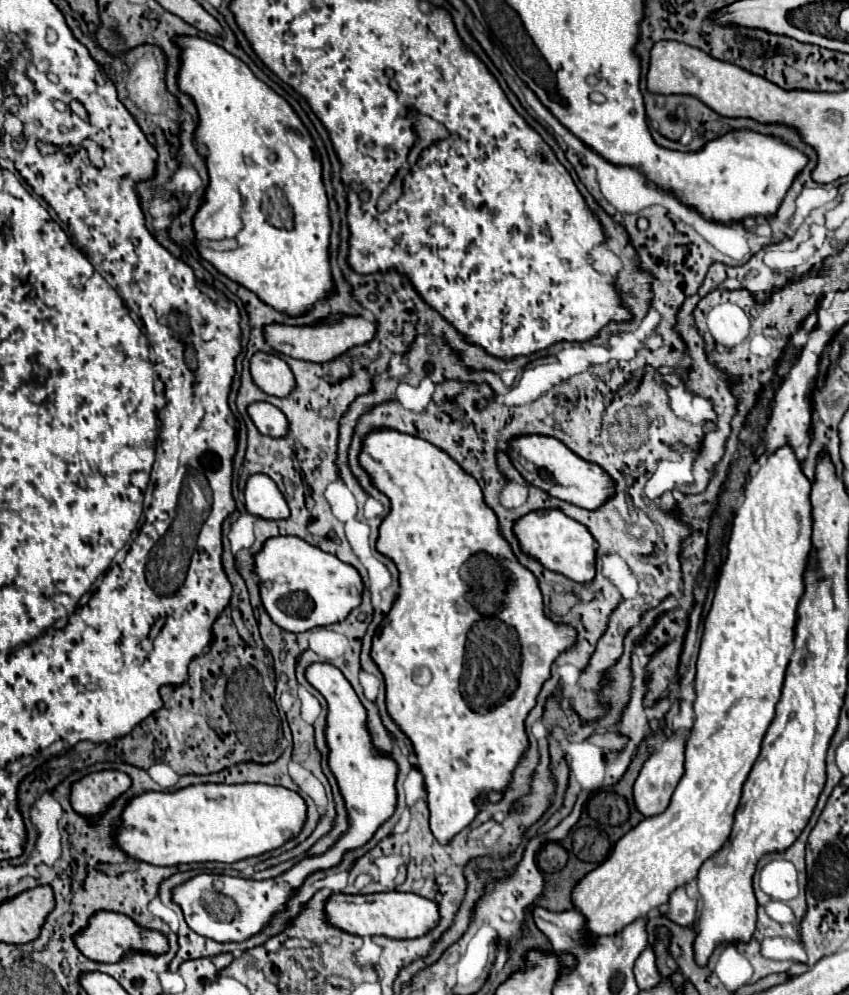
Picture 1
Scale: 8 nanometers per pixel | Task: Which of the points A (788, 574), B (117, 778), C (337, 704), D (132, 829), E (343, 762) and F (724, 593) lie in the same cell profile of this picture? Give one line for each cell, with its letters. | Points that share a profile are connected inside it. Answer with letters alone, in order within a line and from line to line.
A F
B
C E
D

